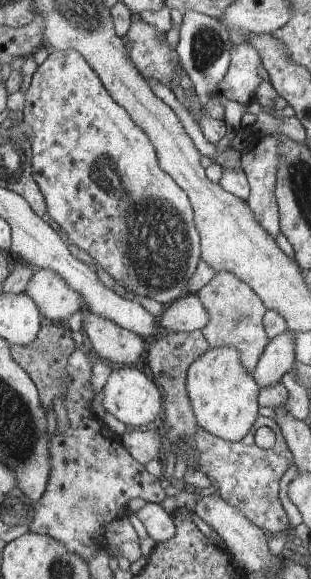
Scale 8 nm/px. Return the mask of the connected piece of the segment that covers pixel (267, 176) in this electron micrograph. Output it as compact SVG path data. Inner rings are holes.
M267 135L242 153L242 168L247 174L251 195L247 200L255 217L273 238L279 232L277 202L273 195L275 172L280 162L278 135Z

